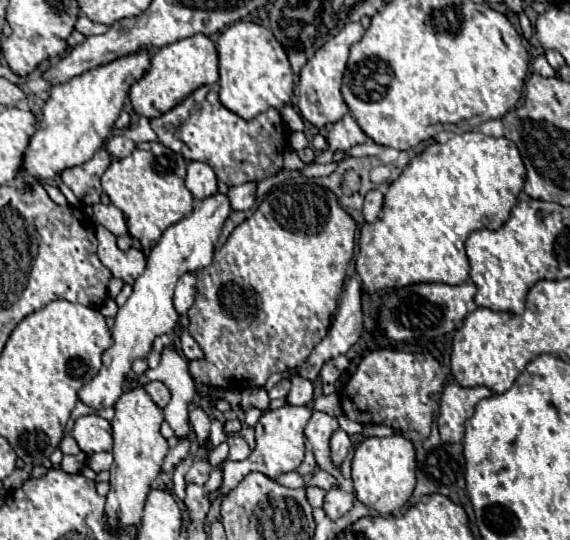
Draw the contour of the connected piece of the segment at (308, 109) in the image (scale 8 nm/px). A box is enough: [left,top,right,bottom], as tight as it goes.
[299,23,365,127]

